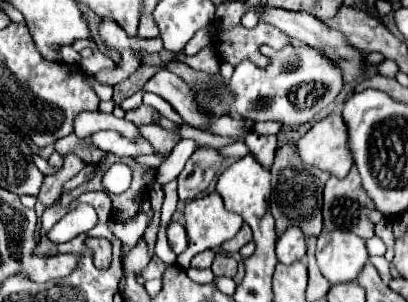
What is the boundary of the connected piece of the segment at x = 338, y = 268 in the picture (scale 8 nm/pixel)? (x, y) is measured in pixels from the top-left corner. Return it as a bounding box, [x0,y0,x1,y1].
[316,232,368,284]

